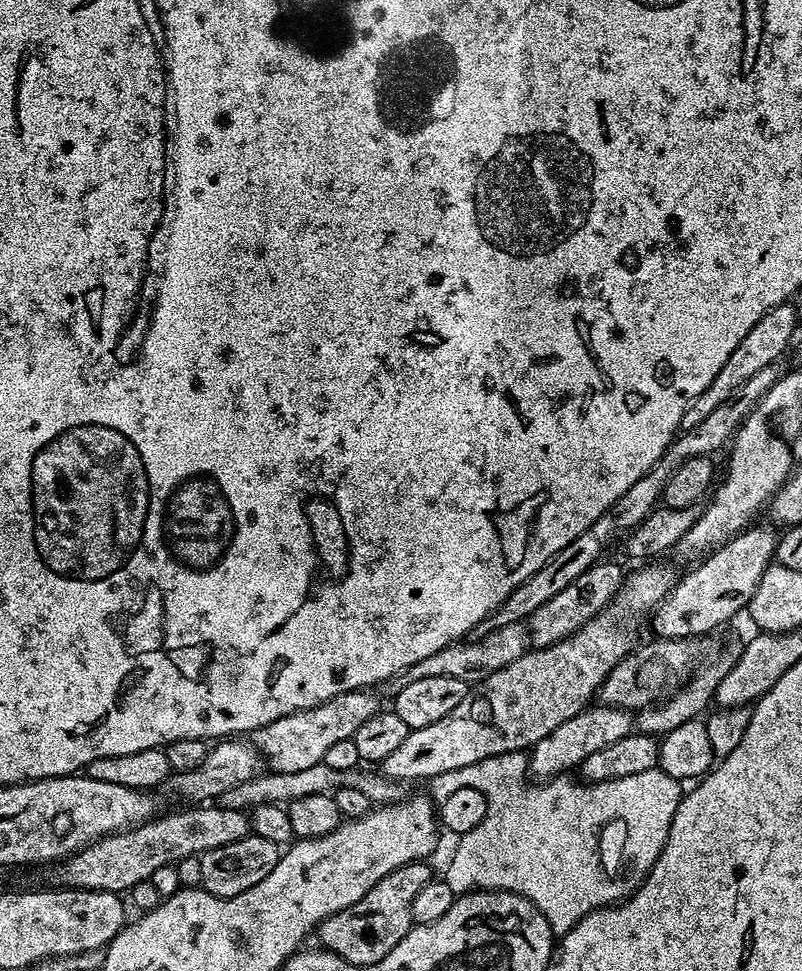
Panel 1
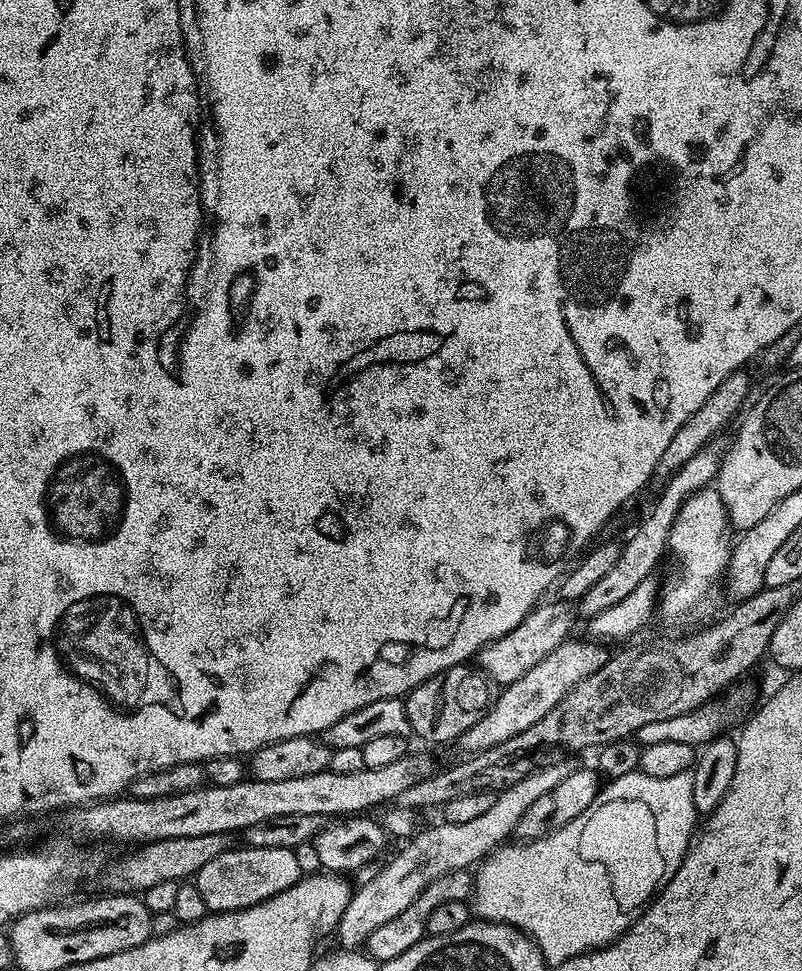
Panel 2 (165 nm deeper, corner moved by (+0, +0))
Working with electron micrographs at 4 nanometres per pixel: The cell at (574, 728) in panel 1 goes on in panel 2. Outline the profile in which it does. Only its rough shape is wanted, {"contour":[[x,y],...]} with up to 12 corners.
{"contour":[[545,763],[471,822],[423,827],[353,891],[334,933],[367,945],[430,882],[471,869],[578,767]]}

